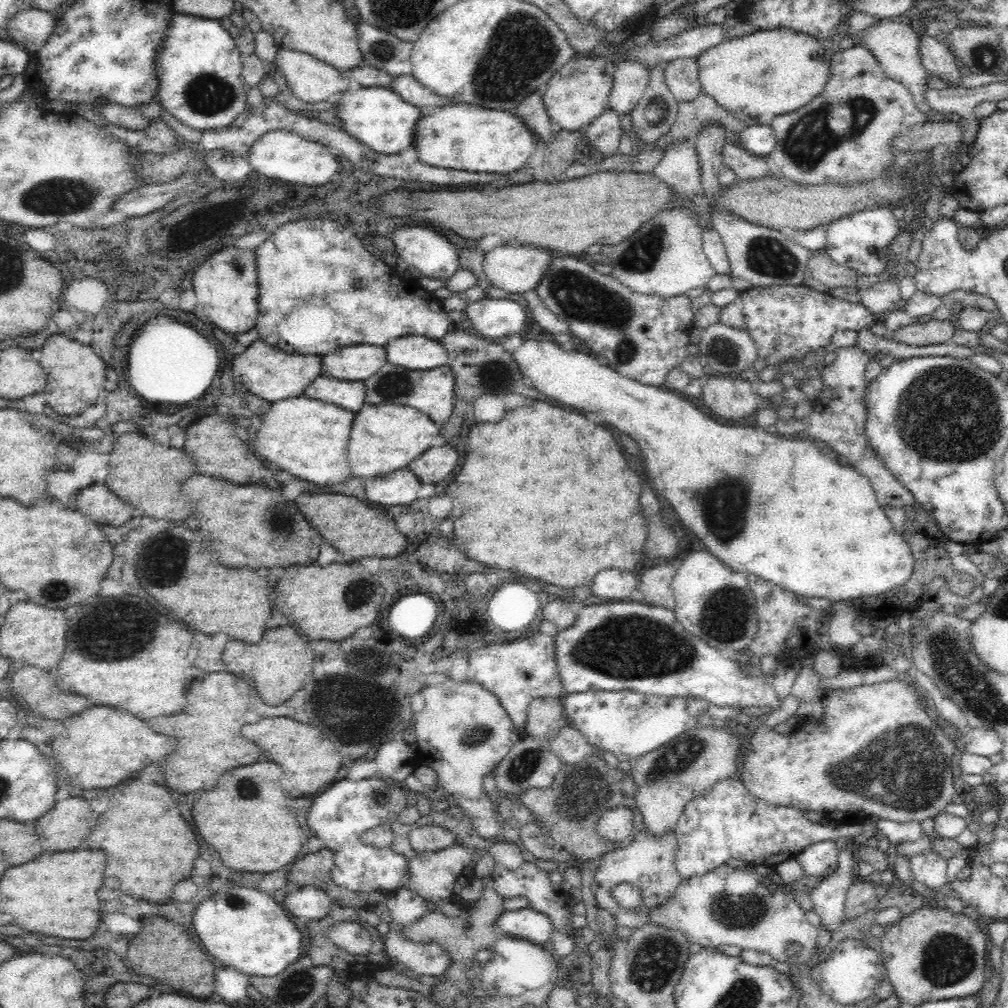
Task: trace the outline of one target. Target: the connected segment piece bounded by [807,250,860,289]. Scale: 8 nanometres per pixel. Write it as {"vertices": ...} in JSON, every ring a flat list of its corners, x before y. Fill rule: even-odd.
{"vertices":[[822,250,811,253,807,268,812,271,813,278,831,289,839,286,852,288,860,276,856,271,834,263]]}

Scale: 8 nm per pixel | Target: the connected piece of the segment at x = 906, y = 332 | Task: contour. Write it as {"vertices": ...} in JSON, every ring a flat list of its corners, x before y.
{"vertices":[[931,319,924,323,913,321,896,329,893,332,893,339,912,346,940,344,952,338,957,324,949,319,944,321]]}

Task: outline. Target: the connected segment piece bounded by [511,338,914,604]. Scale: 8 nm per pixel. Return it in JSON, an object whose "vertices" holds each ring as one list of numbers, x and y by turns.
{"vertices":[[528,338,511,355,518,370,528,383,543,395,556,400,562,408,570,408,583,413,587,411,602,414,607,424,618,428,622,434,628,434,634,441,635,447,642,452,642,463,645,471,648,471,648,477,652,480,652,486,657,489,656,492,666,498,665,504,670,503,670,506,680,517,682,524,704,542,710,554,719,558,732,570,744,574,755,574,768,582,790,590,794,595,825,598,832,601,833,604,854,602,865,596,880,596,892,592,908,582,912,576,914,555,912,555,906,539,903,538,902,532,894,530,885,515,884,508,878,504,869,479,856,473,854,468,841,463,837,457,833,457,820,442,811,439,788,439,780,434,768,433,760,427,730,426,726,423,720,423,720,421,706,416,696,405,679,396,677,392,668,390,662,385,645,385,631,378,626,378,610,368,609,365,600,364,591,352,565,351,556,342,540,342,540,340]]}

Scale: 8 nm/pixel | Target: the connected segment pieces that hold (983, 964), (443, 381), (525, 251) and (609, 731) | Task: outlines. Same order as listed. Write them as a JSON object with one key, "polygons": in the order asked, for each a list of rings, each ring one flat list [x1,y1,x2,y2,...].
{"polygons":[[[926,903,910,914,898,918,888,928,888,932,879,939,884,951,882,972,892,983,901,1004,910,1003,916,1007,924,1002,977,995,987,982,989,971,986,960,988,935,982,930,982,920,984,920,982,917,973,920,963,913,953,913,946,906]],[[450,365,437,366,430,370,406,370,403,366,382,366,364,381,365,403,370,405,395,404,408,405,426,413,436,425,443,425,450,417,454,406,455,375]],[[502,244,485,253,483,267,487,280,490,285,501,288,502,292,534,292,536,286,540,282,540,278,544,276,544,271,548,271,552,265,552,260,557,253,549,249,527,248,523,245,510,246]],[[599,690,565,694,562,697,563,712,570,726,583,734,585,740,604,751,613,753,619,761,632,761,647,753,652,753,656,748,667,744,684,730,700,726,698,717,707,714,708,704,701,698,668,698,655,694,642,694,632,690]]]}

